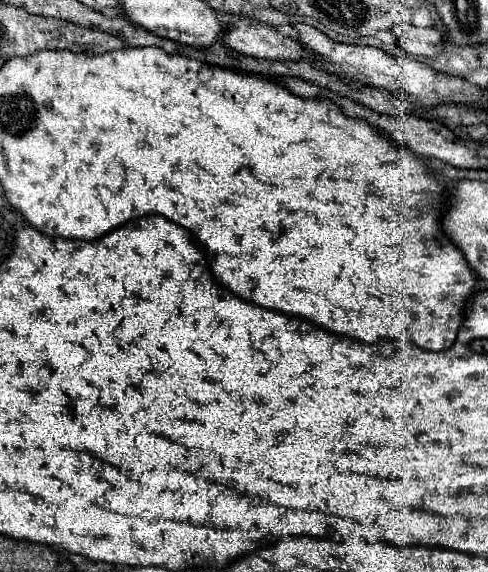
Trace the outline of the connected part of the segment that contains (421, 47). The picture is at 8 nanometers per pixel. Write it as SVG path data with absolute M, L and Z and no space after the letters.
M394 25L390 29L394 33L394 37L400 41L400 45L404 47L404 51L408 55L424 55L424 57L434 57L442 51L444 39L442 39L442 31L434 29L434 27L414 27L414 25Z

